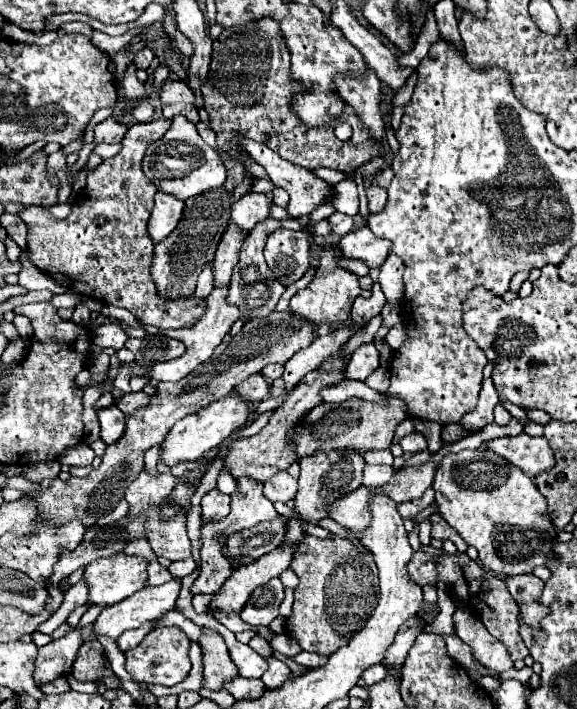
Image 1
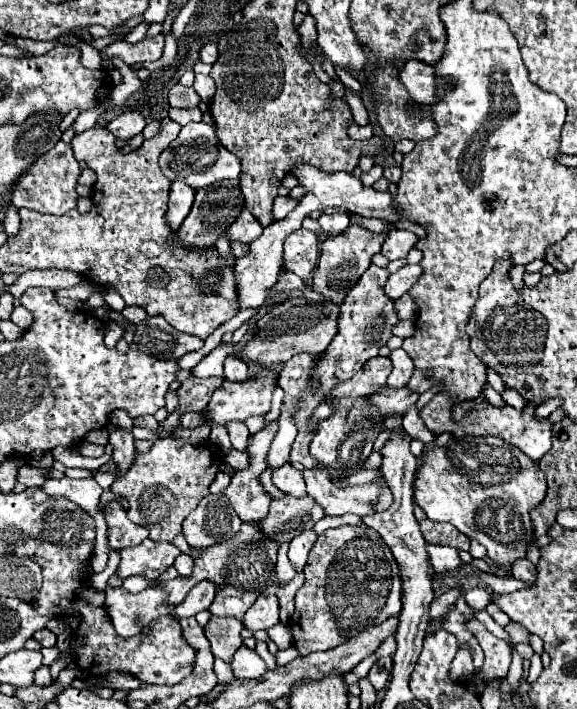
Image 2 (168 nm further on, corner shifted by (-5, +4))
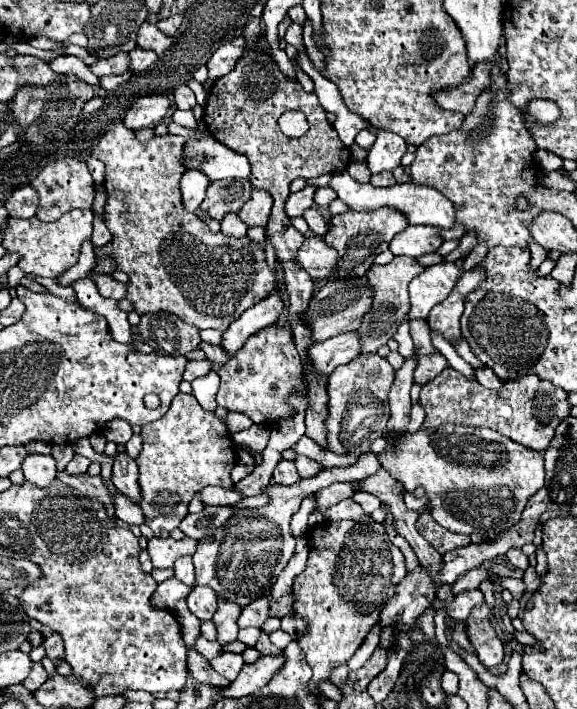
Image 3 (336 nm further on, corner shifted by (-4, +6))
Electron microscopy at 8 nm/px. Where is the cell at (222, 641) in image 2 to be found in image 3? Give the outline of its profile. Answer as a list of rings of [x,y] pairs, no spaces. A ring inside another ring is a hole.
[[[218,599],[218,609],[214,613],[214,625],[216,625],[216,641],[220,645],[228,645],[232,641],[236,641],[238,637],[238,615],[240,615],[240,607],[230,603],[230,601],[222,601]]]

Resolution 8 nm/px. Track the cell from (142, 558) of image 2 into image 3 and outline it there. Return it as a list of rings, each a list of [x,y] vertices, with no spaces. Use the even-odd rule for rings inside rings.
[[[152,537],[148,541],[148,555],[152,559],[152,565],[158,569],[172,567],[178,557],[194,555],[194,551],[196,551],[196,541],[190,541],[188,537],[184,537],[180,541],[172,539],[172,537],[168,537],[168,539]]]

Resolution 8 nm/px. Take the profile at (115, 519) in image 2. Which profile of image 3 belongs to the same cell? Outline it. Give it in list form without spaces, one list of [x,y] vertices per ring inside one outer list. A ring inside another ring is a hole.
[[[58,471],[58,479],[66,485],[70,485],[72,489],[76,489],[78,493],[82,493],[84,497],[102,503],[106,507],[108,517],[116,523],[116,515],[114,515],[114,509],[112,509],[112,497],[110,497],[108,487],[104,485],[102,477],[90,477],[86,473],[84,475],[68,475],[66,471]]]

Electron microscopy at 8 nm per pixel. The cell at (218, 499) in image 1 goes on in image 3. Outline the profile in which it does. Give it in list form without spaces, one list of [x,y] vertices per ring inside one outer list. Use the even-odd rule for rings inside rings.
[[[204,505],[200,513],[186,515],[180,523],[180,529],[186,537],[200,541],[200,539],[212,537],[214,531],[232,517],[232,513],[234,509],[226,505]]]

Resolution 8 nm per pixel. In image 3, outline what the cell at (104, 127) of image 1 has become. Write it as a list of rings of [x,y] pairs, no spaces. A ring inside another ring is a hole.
[[[150,97],[144,101],[136,101],[128,109],[128,113],[124,117],[124,125],[132,131],[144,129],[144,127],[154,127],[166,115],[168,107],[170,107],[170,101],[164,97]]]

